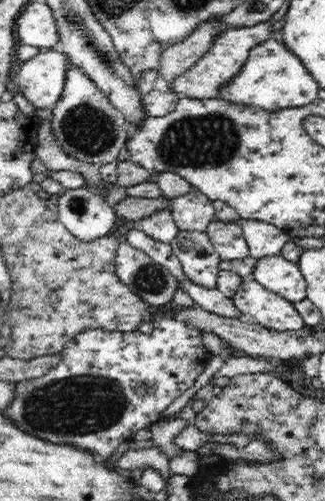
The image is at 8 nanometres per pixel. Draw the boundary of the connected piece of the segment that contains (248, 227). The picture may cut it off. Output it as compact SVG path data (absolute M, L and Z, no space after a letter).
M244 220L240 226L243 237L247 240L249 255L256 260L280 255L285 243L291 241L282 229L264 221Z

